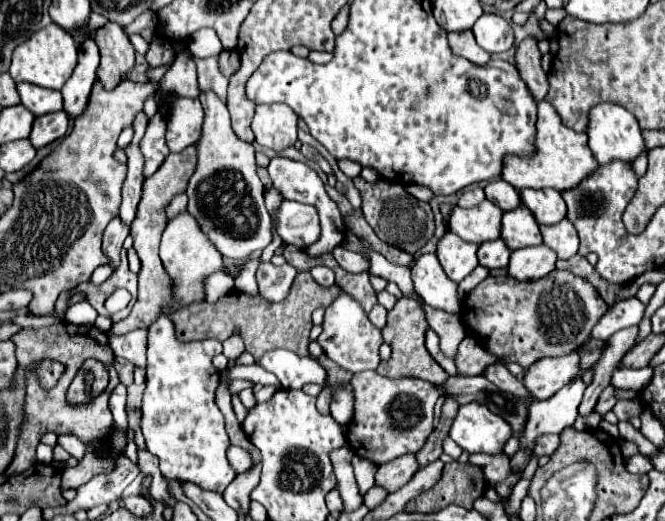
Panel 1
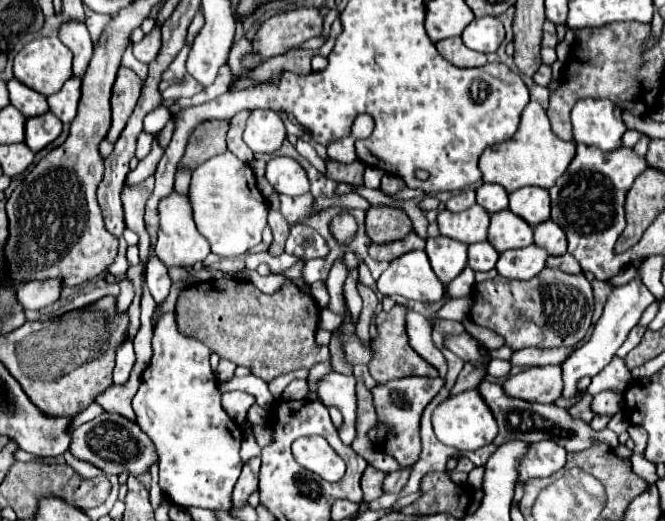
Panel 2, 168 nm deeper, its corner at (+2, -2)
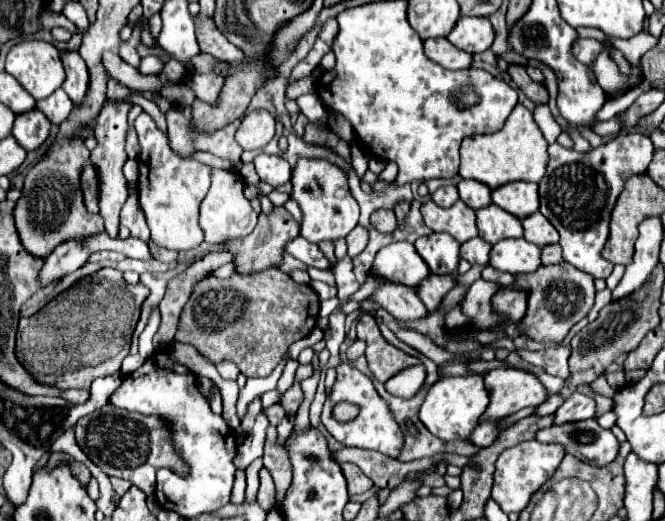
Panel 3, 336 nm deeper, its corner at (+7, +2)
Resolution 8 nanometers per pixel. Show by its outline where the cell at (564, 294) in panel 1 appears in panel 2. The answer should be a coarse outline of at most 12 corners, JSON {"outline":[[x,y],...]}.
{"outline":[[584,273],[478,283],[470,319],[514,351],[570,347],[592,325]]}

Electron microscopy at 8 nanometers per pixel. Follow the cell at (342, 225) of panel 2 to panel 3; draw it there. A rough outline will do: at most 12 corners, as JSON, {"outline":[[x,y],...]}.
{"outline":[[299,159],[291,197],[301,235],[337,241],[357,227],[359,205],[329,161]]}

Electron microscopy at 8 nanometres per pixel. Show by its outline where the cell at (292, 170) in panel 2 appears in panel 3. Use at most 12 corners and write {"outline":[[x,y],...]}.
{"outline":[[257,155],[261,181],[281,187],[291,181],[291,165],[281,155]]}

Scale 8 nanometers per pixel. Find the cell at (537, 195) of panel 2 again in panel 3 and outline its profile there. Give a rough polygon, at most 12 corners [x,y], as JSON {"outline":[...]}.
{"outline":[[507,183],[491,193],[495,205],[519,219],[539,211],[535,183]]}

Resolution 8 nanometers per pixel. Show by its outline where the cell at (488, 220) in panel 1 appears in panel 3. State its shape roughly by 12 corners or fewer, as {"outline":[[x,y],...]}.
{"outline":[[427,201],[427,227],[459,243],[477,237],[475,211],[463,201],[449,209]]}

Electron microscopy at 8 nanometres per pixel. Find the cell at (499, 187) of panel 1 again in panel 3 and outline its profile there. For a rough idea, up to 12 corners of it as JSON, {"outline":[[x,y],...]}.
{"outline":[[461,179],[461,201],[473,209],[493,203],[491,189],[479,181]]}

